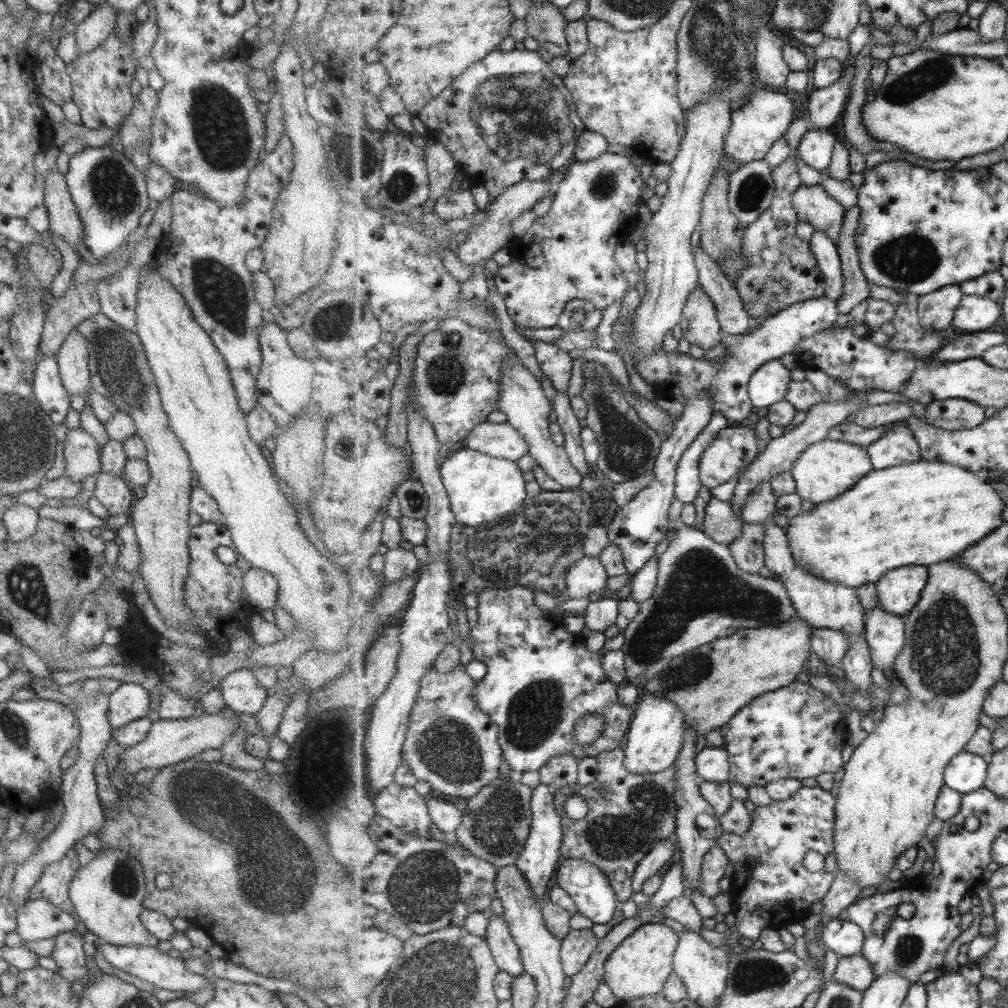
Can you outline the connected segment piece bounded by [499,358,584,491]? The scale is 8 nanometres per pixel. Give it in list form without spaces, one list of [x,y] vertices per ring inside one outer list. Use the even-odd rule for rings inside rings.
[[[511,358],[508,362],[503,362],[499,402],[499,409],[507,416],[506,420],[517,427],[519,433],[524,435],[529,443],[529,455],[548,473],[548,476],[557,480],[565,491],[581,490],[584,476],[571,463],[565,447],[559,446],[554,441],[553,433],[550,431],[552,422],[549,420],[549,412],[554,411],[552,401],[545,396],[541,380],[533,376],[519,358]]]

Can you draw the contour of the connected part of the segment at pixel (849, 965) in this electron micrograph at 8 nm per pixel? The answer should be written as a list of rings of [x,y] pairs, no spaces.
[[[861,954],[841,957],[831,981],[865,992],[876,983],[876,973],[871,965],[871,961],[861,956]]]

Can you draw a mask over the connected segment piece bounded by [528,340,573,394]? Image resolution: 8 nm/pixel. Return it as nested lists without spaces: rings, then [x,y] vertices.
[[[528,340],[535,350],[537,363],[544,375],[551,378],[554,388],[567,394],[573,374],[573,358],[559,346],[539,340]]]

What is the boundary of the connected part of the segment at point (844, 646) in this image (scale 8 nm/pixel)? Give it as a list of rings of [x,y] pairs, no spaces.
[[[817,627],[813,631],[813,651],[822,663],[841,666],[849,649],[851,638],[845,632],[825,627]]]

